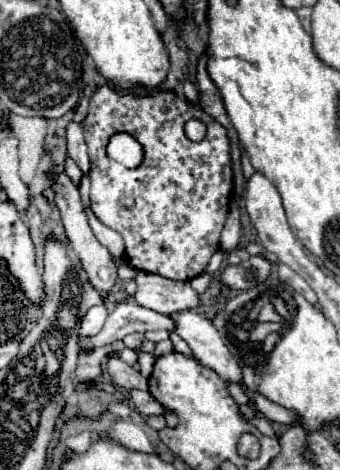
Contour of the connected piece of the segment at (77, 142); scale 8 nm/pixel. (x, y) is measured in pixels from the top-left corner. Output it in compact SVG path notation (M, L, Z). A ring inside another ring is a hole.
M75 121L67 125L67 155L79 165L83 173L89 171L89 157L87 157L87 145L83 139L83 127Z

